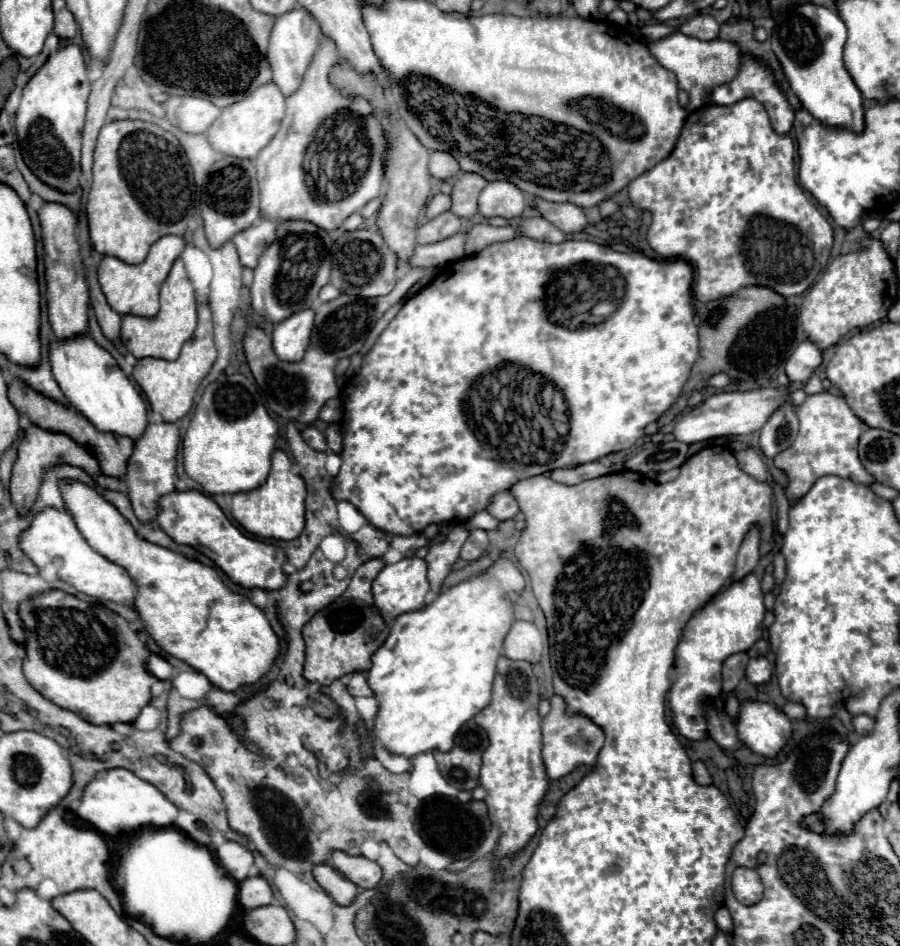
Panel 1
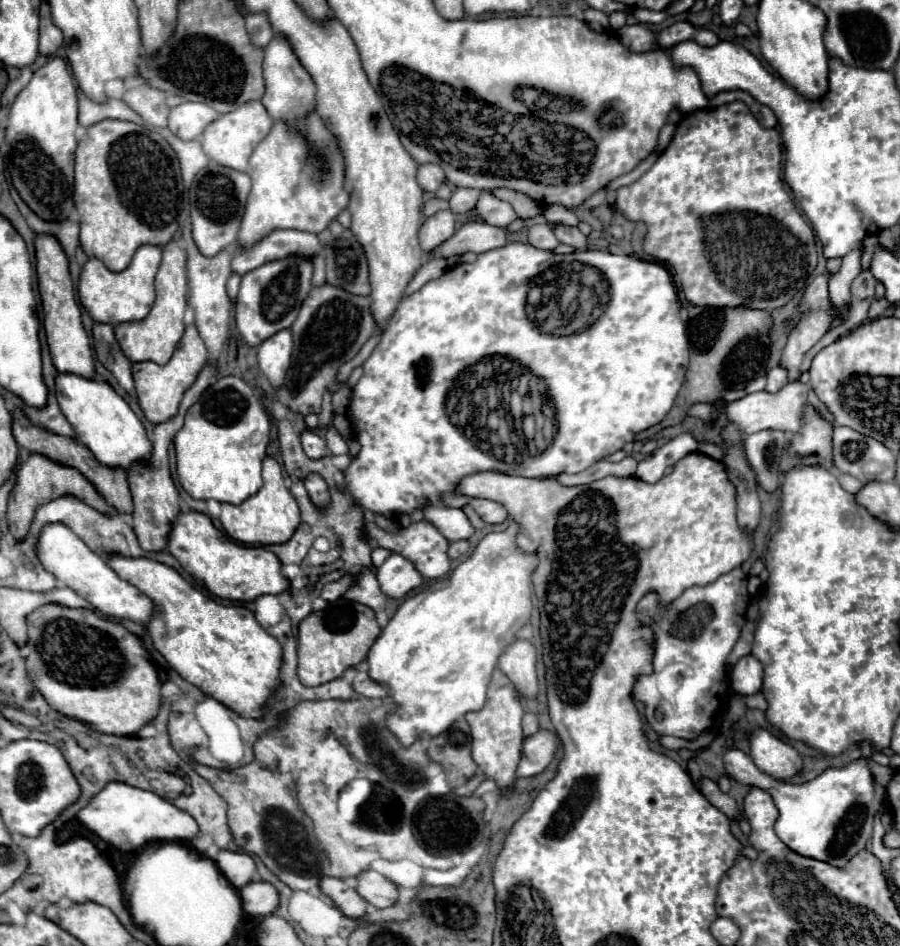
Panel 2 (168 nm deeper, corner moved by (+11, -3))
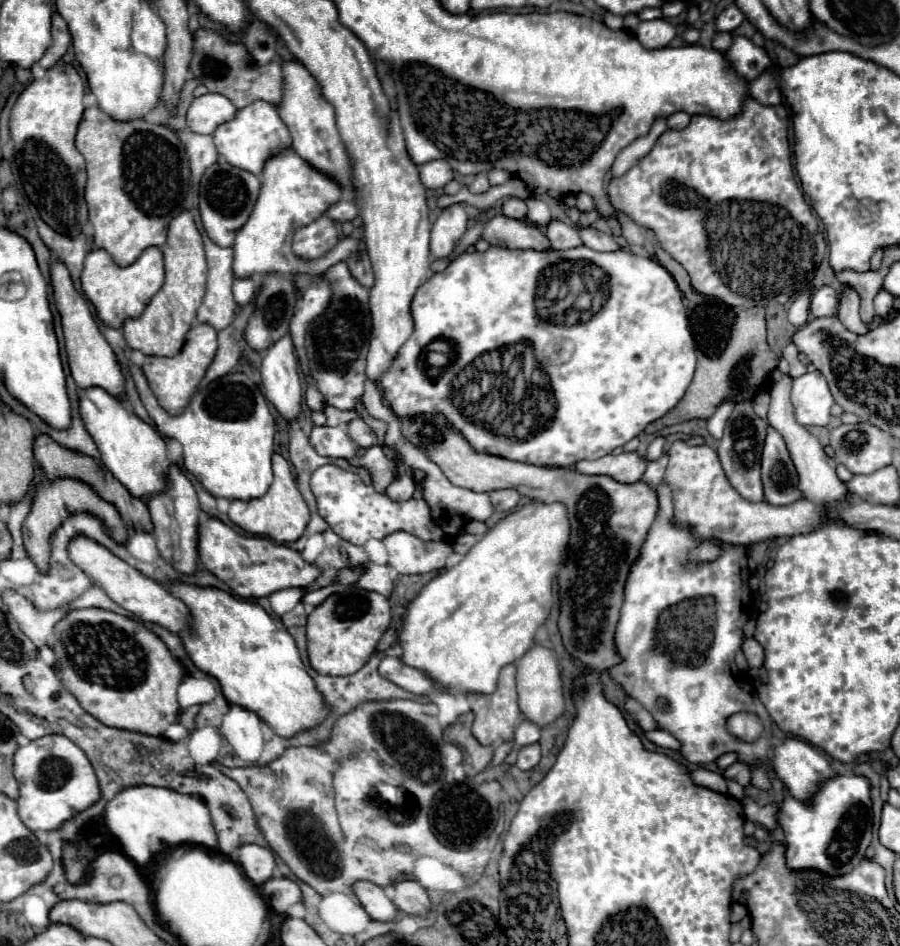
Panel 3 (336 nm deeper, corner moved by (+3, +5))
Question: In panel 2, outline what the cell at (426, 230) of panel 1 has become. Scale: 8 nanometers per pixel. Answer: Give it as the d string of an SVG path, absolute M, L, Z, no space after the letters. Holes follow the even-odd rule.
M439 211L433 217L429 217L419 231L421 249L429 253L441 243L445 243L445 239L451 239L453 233L455 233L455 215L451 211Z

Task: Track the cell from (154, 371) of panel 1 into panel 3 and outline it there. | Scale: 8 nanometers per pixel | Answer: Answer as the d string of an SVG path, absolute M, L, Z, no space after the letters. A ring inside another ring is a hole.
M195 325L187 333L187 341L183 349L175 357L147 357L143 363L143 373L149 381L151 391L155 393L159 405L169 413L169 415L179 415L187 405L193 393L197 391L199 381L203 379L209 363L213 361L217 351L217 333L209 325Z

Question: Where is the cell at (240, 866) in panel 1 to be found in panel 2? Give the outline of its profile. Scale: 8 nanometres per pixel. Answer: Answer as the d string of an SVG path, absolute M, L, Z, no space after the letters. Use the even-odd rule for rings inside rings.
M225 849L219 851L215 863L223 871L223 875L229 879L229 883L237 889L251 883L257 871L253 857L247 853L237 853L237 851L225 851Z

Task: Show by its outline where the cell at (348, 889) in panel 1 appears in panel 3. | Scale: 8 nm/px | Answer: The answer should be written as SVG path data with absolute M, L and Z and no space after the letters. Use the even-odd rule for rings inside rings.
M355 881L353 883L353 893L361 901L363 909L369 913L371 919L377 921L393 921L397 915L397 907L393 901L385 895L385 891L369 881Z

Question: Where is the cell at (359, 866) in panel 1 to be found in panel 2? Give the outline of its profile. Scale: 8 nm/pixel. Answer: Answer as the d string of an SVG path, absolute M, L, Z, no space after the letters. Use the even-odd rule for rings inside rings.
M365 871L357 877L357 893L379 909L395 905L399 897L397 885L377 871Z

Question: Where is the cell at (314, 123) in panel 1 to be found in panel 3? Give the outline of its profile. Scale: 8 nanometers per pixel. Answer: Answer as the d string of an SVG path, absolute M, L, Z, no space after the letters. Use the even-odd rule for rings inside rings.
M283 147L273 153L261 173L261 191L255 203L253 213L249 215L245 227L237 231L235 237L235 261L233 271L237 277L261 277L265 271L277 271L287 275L311 275L319 277L331 267L331 257L321 259L297 259L291 249L293 229L303 227L305 223L313 223L323 217L331 205L341 201L343 187L333 181L323 171L311 167L305 159L301 159L293 147Z

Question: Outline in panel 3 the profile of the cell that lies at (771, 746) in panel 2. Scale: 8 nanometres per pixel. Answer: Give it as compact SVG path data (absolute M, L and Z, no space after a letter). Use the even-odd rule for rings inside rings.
M789 737L781 745L771 749L771 763L777 777L787 785L795 799L809 799L817 791L821 779L833 775L825 757L813 749L813 745Z

